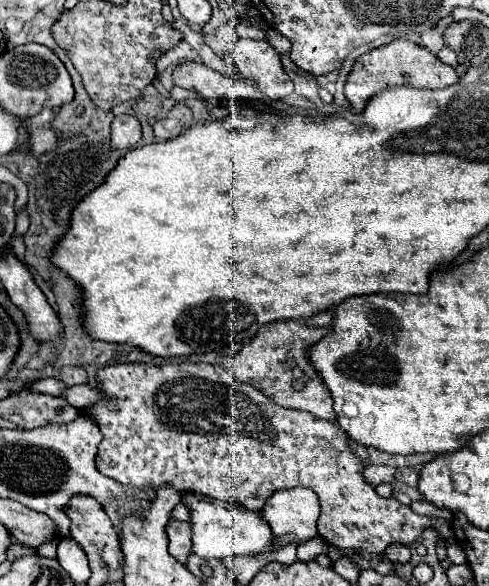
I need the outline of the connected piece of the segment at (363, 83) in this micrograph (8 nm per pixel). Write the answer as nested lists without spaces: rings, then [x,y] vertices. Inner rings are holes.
[[[396,39],[390,45],[372,49],[366,55],[358,57],[358,61],[354,63],[348,75],[344,91],[354,111],[362,113],[362,109],[370,103],[370,97],[378,95],[378,91],[382,89],[398,87],[398,85],[414,85],[416,89],[444,89],[444,87],[454,85],[456,81],[458,81],[458,73],[450,65],[444,65],[428,49],[406,39]]]

